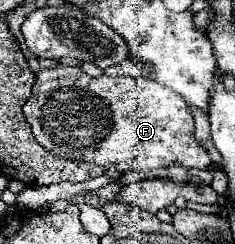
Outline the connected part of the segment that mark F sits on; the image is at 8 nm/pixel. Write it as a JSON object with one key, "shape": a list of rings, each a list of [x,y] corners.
{"shape":[[[53,66],[37,72],[31,100],[25,102],[23,114],[31,126],[35,140],[53,156],[71,158],[79,162],[91,162],[105,170],[117,170],[121,174],[131,170],[153,170],[169,166],[171,162],[179,162],[185,168],[207,170],[211,160],[205,148],[201,148],[195,140],[193,116],[185,104],[185,100],[173,92],[171,88],[157,84],[149,78],[111,78],[99,76],[93,78],[79,68],[69,66]]]}

